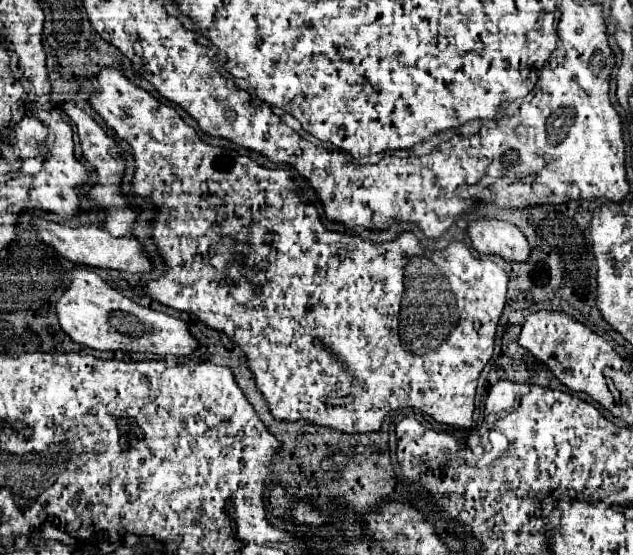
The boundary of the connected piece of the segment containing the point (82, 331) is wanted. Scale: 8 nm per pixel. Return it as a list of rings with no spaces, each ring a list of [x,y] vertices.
[[[75,266],[73,282],[63,298],[57,302],[61,328],[71,340],[85,344],[93,350],[123,350],[123,352],[153,352],[171,356],[189,356],[197,350],[199,342],[189,332],[187,322],[181,318],[155,312],[135,304],[115,288],[107,286],[95,272]]]

